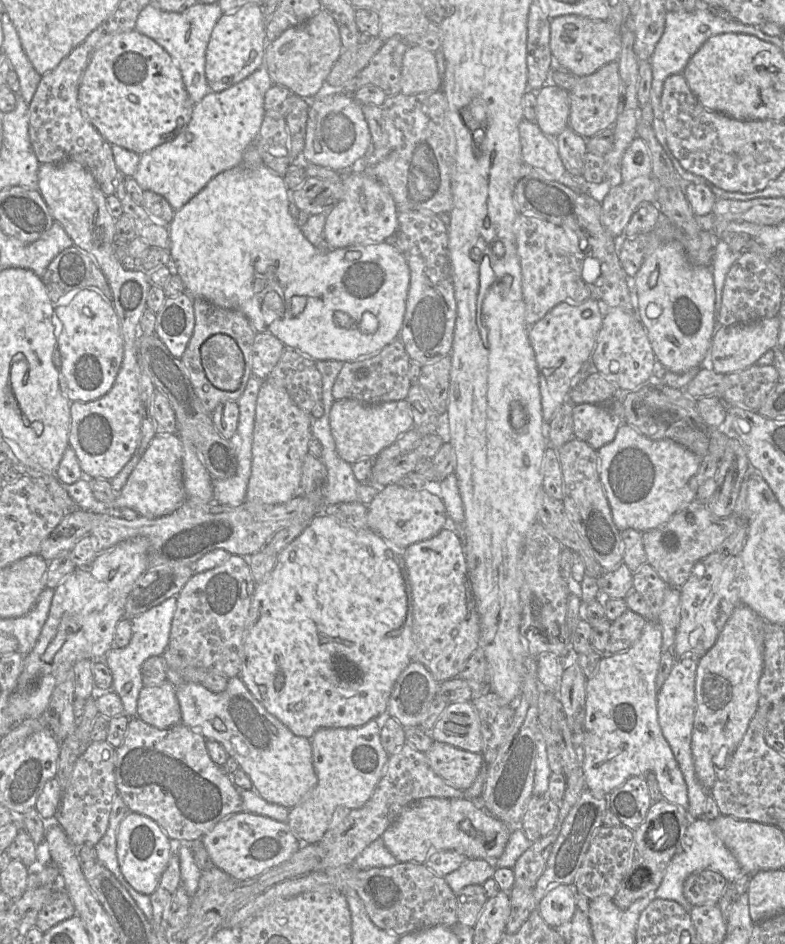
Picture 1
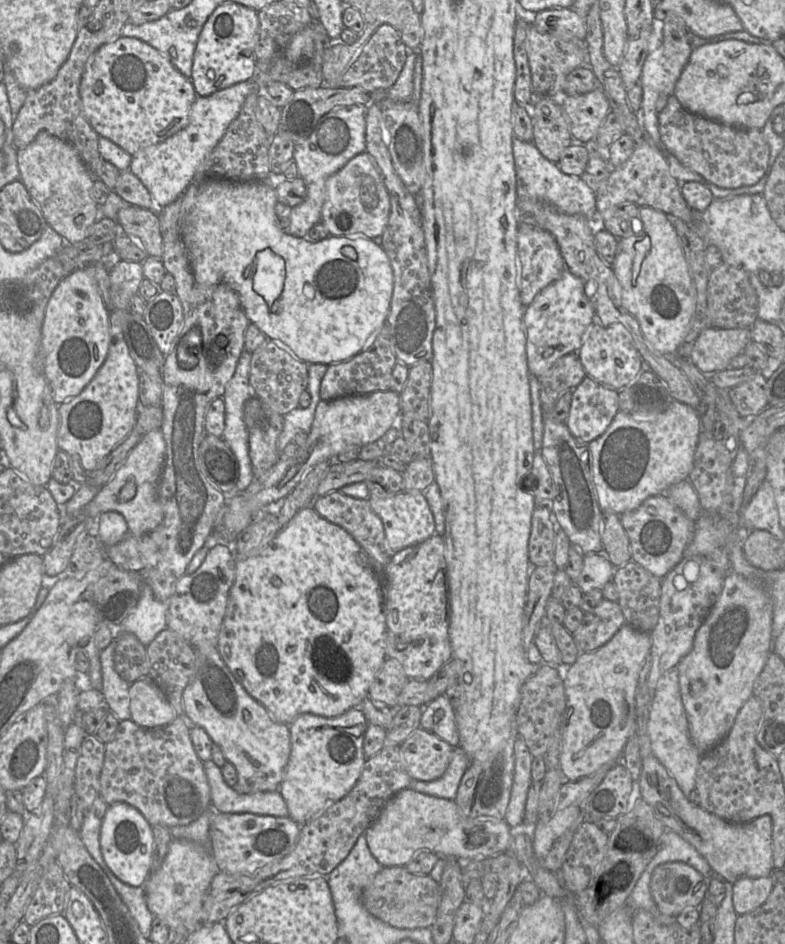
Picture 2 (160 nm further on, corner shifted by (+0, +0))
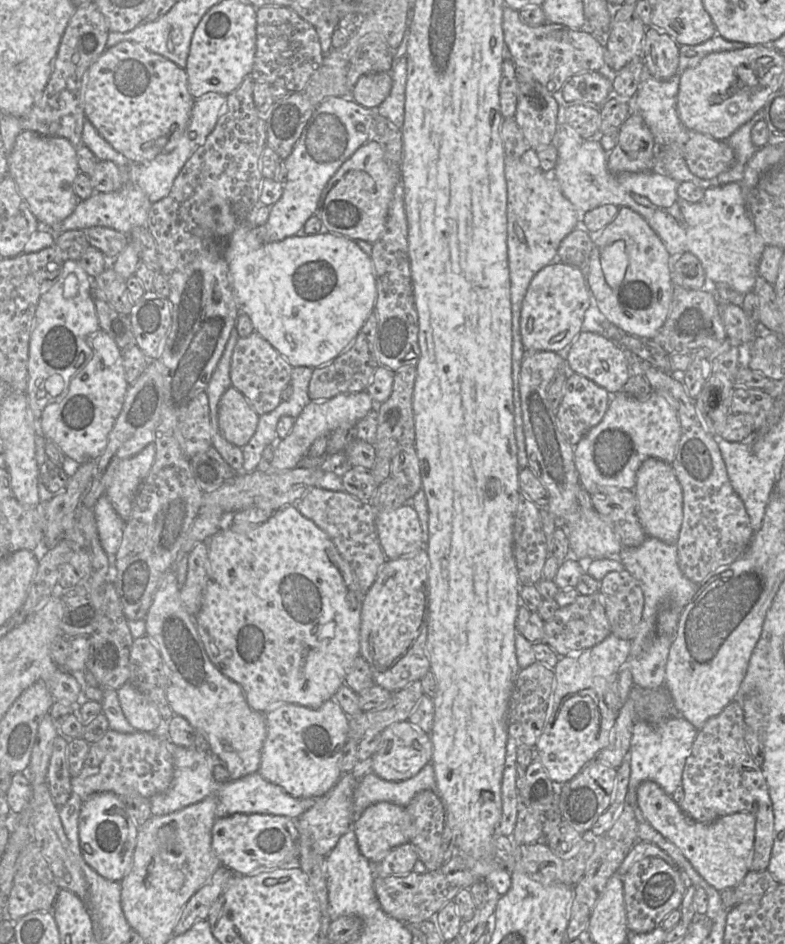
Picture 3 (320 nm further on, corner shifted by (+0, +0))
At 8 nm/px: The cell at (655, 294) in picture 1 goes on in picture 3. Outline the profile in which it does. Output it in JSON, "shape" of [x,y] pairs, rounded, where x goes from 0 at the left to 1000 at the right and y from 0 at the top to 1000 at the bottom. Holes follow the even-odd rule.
{"shape":[[[800,219],[789,220],[782,233],[764,247],[754,249],[757,260],[745,287],[746,300],[754,319],[777,342],[797,354],[832,358],[845,345],[856,321],[859,302],[852,283],[855,270],[822,232]]]}

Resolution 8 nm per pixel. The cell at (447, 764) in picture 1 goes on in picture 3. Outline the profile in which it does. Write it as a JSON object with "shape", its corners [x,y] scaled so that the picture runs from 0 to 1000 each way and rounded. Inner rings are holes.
{"shape":[[[511,764],[493,769],[484,776],[480,794],[473,801],[473,818],[493,827],[511,827],[529,822],[550,804],[552,790],[546,778]]]}

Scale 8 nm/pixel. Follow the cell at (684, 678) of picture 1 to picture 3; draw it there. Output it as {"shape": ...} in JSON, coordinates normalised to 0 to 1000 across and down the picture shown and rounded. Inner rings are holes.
{"shape":[[[868,757],[854,760],[843,765],[813,763],[803,785],[803,824],[796,851],[813,857],[810,837],[820,827],[838,831],[851,842],[859,841],[869,833],[869,820],[875,802],[888,779],[888,772]]]}

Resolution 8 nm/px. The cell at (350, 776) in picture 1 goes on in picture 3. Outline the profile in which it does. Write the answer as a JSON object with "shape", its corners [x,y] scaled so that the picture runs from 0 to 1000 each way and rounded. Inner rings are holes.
{"shape":[[[425,740],[406,750],[361,746],[338,755],[339,782],[329,819],[376,845],[406,845],[418,840],[436,822],[432,805],[443,785],[443,758]]]}

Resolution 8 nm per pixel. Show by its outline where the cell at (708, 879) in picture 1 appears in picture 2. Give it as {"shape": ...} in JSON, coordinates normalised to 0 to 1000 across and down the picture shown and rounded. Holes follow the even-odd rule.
{"shape":[[[850,913],[831,924],[828,946],[838,965],[862,970],[875,962],[890,962],[901,950],[904,930],[870,913]]]}

